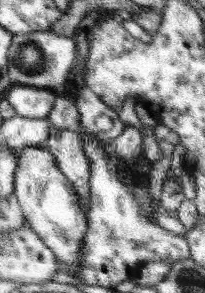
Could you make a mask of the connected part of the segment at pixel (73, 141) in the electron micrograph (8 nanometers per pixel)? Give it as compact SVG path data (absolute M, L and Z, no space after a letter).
M64 129L57 134L49 134L43 146L54 156L58 169L73 185L79 203L83 208L88 207L90 162L84 156L84 148L75 132Z

